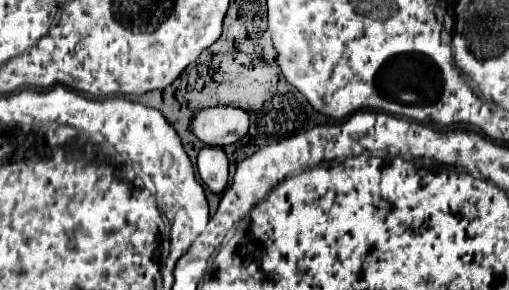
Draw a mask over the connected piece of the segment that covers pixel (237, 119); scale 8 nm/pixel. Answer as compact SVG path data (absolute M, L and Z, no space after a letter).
M226 105L200 109L190 119L190 129L206 145L230 145L248 133L248 113Z

